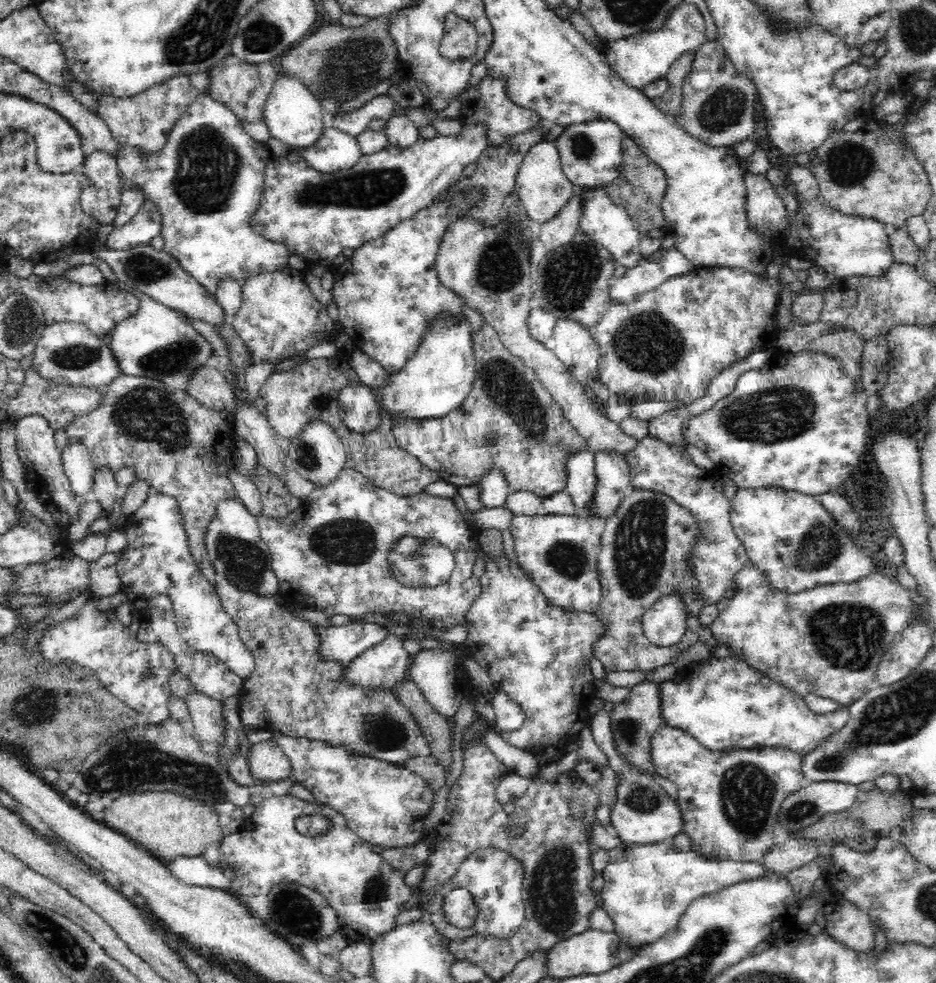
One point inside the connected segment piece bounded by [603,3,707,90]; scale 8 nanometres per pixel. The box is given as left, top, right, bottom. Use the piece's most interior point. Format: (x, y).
(640, 59)

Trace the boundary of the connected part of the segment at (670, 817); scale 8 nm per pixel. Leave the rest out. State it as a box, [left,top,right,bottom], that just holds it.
[589,708,684,845]

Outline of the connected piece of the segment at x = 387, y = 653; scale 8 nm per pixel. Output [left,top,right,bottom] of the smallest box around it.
[348,635,411,689]

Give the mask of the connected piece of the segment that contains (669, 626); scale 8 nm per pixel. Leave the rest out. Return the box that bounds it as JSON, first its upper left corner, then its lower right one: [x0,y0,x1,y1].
[643,594,688,647]

